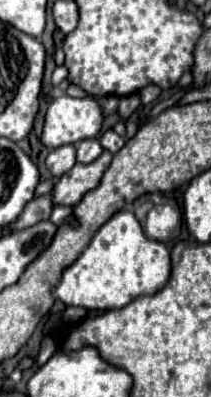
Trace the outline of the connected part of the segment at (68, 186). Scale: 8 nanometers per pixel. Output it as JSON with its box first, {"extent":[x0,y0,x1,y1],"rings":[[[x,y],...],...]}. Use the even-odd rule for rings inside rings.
{"extent":[52,152,112,206],"rings":[[[102,152],[92,164],[76,164],[66,172],[52,190],[52,202],[58,206],[76,206],[88,190],[94,190],[100,184],[104,170],[112,160],[110,152]]]}

